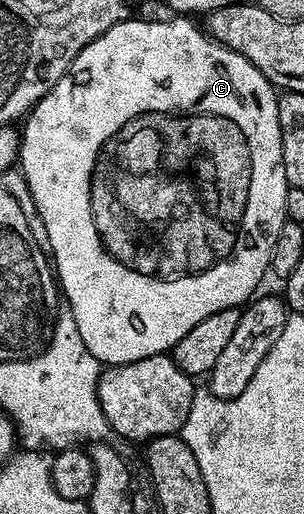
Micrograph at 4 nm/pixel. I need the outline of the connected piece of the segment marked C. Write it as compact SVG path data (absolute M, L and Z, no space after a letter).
M136 16L114 24L110 32L102 32L98 40L86 44L78 52L70 68L54 84L54 88L28 111L22 122L18 169L34 196L42 224L46 224L53 248L51 261L66 308L78 324L86 348L101 364L121 366L146 356L168 354L194 324L202 324L206 316L214 316L226 308L240 308L257 293L264 273L272 265L274 240L286 220L288 181L282 160L282 107L276 103L277 87L269 82L246 56L226 48L209 38L188 16L172 16L169 22L143 22Z

